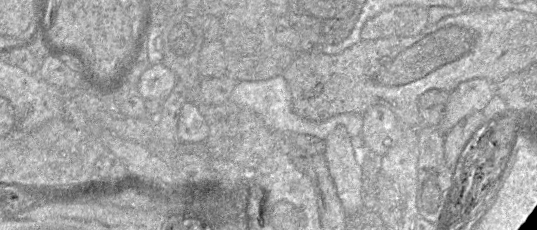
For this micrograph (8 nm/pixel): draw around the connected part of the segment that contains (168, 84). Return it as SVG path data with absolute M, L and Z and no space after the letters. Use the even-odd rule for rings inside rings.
M163 63L151 65L140 77L136 88L144 100L165 100L177 84L177 77Z

